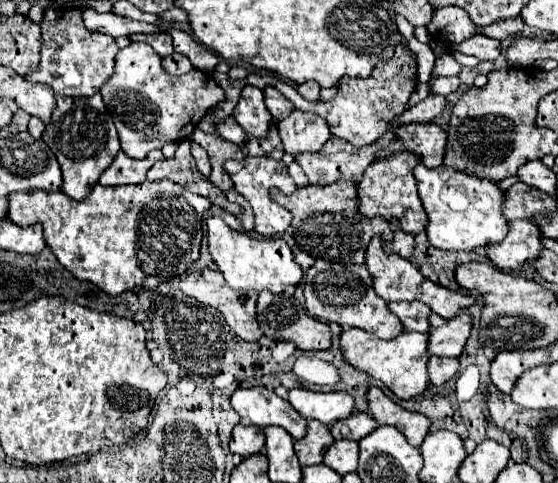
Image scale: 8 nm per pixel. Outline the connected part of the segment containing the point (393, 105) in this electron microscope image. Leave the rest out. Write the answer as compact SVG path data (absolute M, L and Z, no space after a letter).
M398 46L396 58L380 62L380 66L376 66L372 72L372 78L342 78L338 84L340 92L330 102L308 102L282 80L276 82L276 88L288 100L292 100L298 110L322 116L334 136L348 140L352 146L366 146L372 144L384 132L384 128L388 128L388 122L394 118L394 114L402 114L408 108L408 98L416 88L416 58L404 46Z

